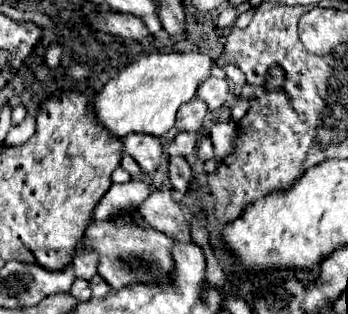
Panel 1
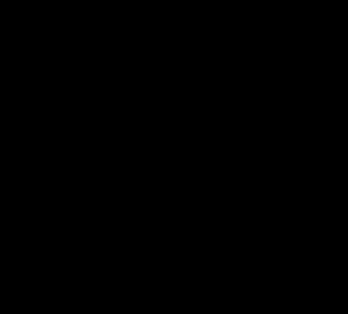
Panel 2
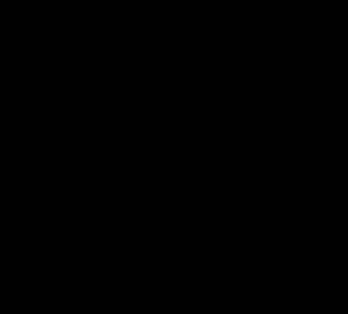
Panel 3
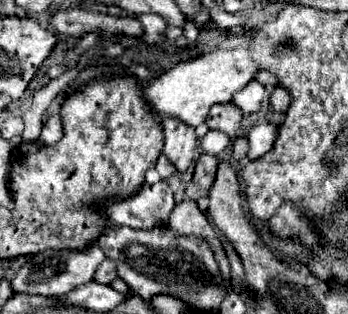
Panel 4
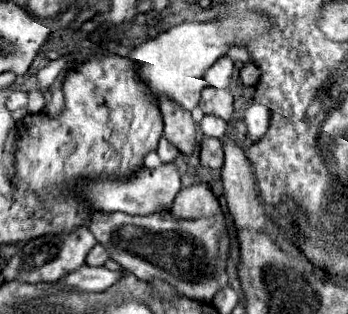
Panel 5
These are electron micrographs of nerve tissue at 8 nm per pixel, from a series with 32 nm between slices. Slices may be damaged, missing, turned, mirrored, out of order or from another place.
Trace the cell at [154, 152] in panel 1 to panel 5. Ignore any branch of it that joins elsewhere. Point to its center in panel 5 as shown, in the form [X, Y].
[179, 125]

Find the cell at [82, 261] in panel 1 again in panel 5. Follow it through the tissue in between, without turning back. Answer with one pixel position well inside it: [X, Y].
[98, 256]

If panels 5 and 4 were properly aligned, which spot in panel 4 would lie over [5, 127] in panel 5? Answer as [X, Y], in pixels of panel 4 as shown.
[1, 155]

